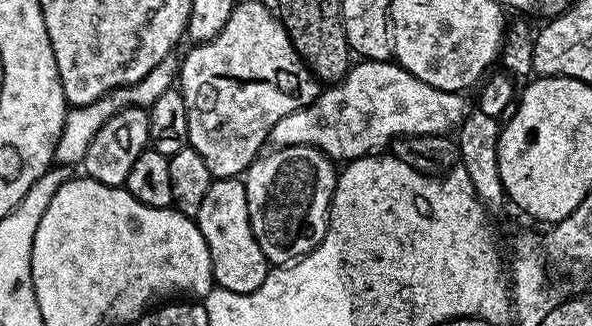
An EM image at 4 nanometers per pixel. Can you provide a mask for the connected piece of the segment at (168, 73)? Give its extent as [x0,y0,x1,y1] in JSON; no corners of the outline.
[54,54,179,164]

